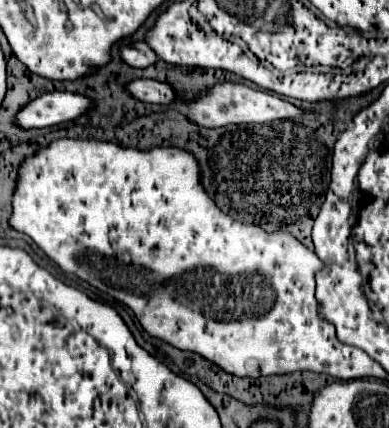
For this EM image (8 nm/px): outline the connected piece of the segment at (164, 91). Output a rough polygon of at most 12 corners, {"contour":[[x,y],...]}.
{"contour":[[135,79],[127,89],[151,105],[173,105],[171,83]]}

